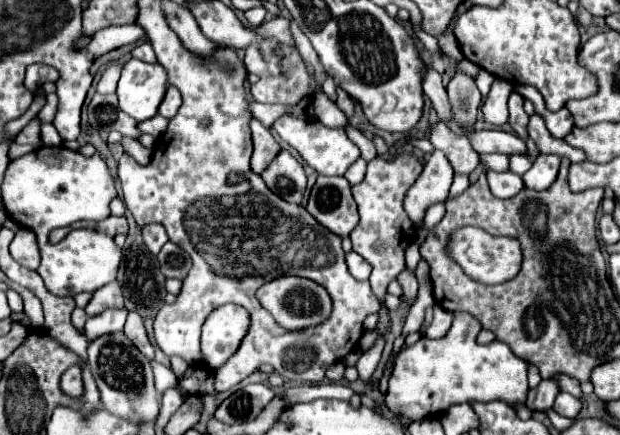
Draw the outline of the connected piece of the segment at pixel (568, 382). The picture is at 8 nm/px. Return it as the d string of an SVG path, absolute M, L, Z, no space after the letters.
M556 375L554 377L558 383L560 383L560 389L574 395L574 397L582 397L582 391L580 391L580 383L568 375Z

